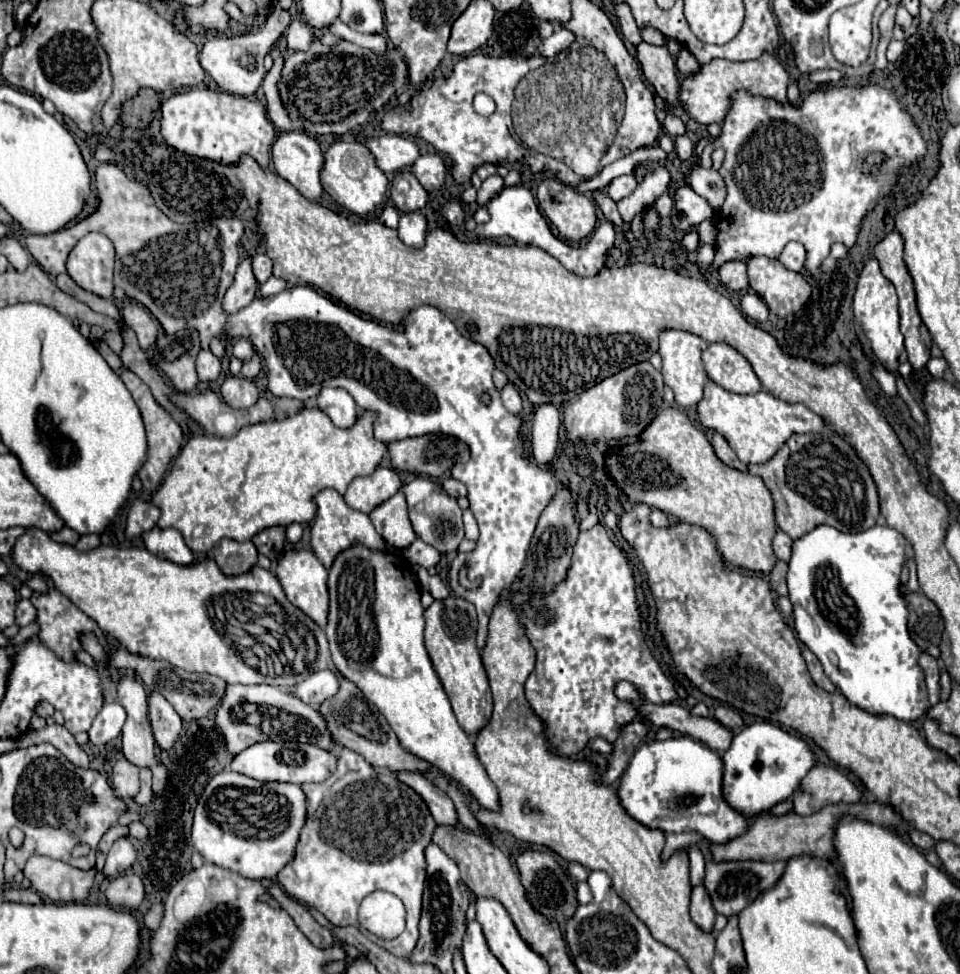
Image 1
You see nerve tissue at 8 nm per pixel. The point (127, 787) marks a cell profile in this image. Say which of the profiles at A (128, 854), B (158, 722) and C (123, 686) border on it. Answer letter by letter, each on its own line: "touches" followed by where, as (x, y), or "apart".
A: apart
B: apart
C: touches (129, 761)

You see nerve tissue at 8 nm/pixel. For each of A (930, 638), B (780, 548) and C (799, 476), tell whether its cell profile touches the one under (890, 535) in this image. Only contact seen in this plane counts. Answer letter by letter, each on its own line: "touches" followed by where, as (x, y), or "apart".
A: touches (908, 626)
B: touches (791, 552)
C: touches (835, 528)

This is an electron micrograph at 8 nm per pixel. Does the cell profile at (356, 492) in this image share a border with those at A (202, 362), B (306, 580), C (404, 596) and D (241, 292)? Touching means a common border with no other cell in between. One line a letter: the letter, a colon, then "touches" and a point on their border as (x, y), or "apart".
A: apart
B: apart
C: apart
D: apart

